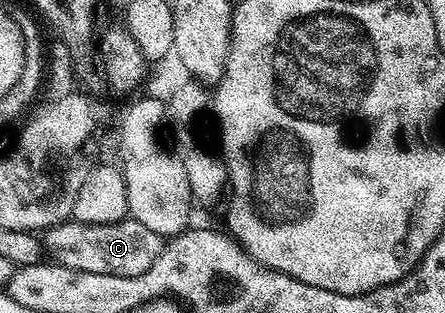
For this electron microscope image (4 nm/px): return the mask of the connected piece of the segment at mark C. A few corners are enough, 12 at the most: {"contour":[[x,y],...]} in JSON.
{"contour":[[132,218],[56,224],[44,247],[64,268],[138,276],[163,237]]}

